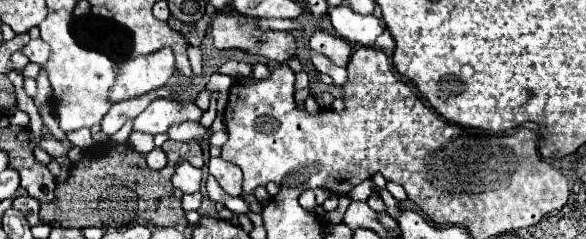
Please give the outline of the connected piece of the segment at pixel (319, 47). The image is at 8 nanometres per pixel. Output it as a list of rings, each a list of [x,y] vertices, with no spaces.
[[[315,31],[311,35],[311,49],[329,57],[335,65],[339,67],[345,67],[349,63],[349,57],[351,57],[351,45],[341,39],[341,37],[333,37],[331,33],[325,33],[325,31]]]

